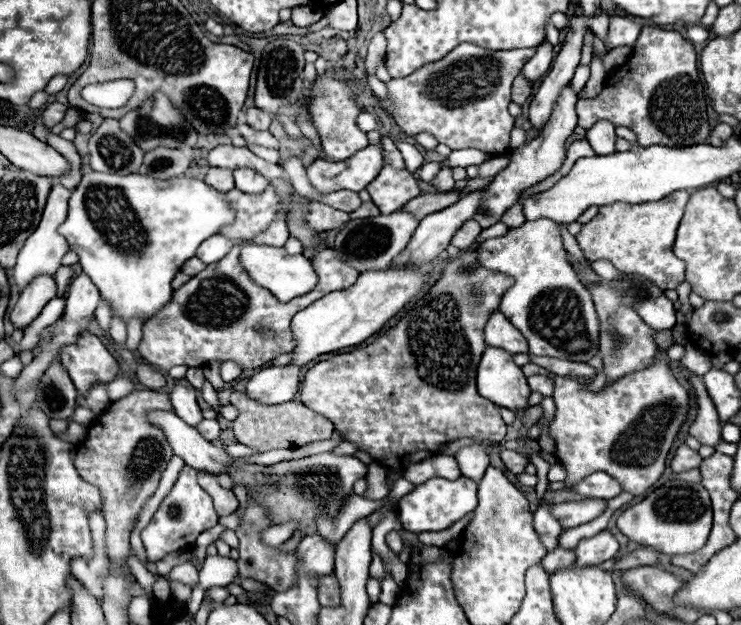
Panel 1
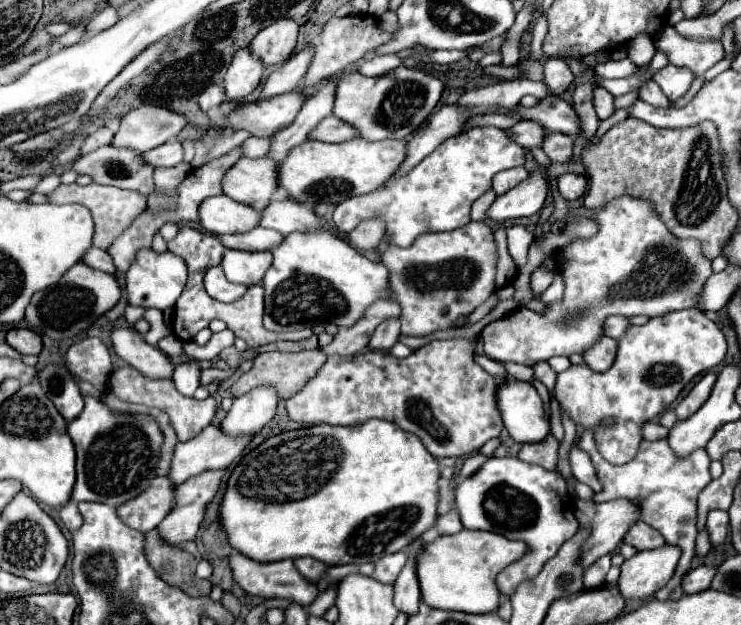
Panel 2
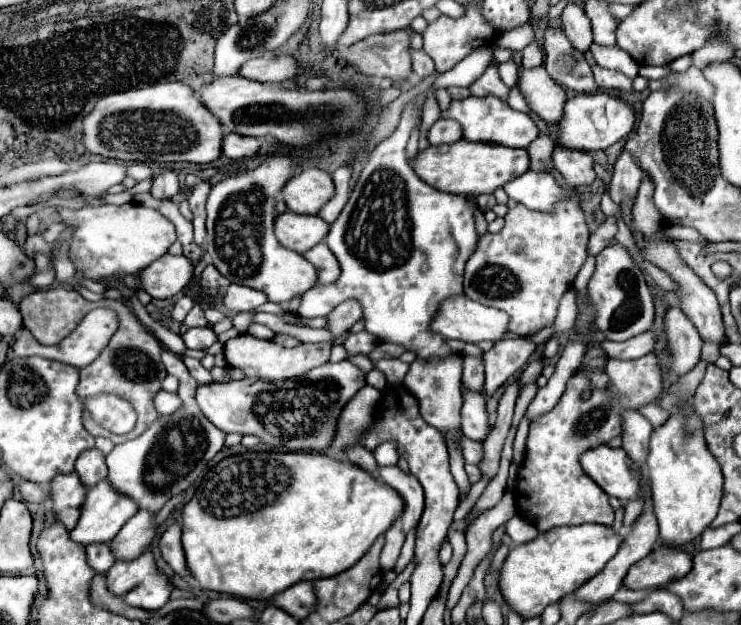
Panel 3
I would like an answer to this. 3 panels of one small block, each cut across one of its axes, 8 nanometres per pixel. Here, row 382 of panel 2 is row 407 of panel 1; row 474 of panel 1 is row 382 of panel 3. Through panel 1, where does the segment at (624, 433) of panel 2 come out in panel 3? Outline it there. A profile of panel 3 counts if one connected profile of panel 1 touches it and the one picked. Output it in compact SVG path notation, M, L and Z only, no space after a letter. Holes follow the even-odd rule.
M654 354L624 362L608 360L606 372L610 376L608 390L594 390L588 398L584 398L588 378L584 378L584 374L574 374L568 380L558 404L550 412L530 420L526 458L518 470L514 498L518 514L532 522L540 532L556 526L574 526L586 522L612 526L614 522L614 510L608 504L608 494L596 482L586 482L580 456L586 450L608 444L608 440L620 436L620 410L638 410L640 406L654 402L662 394L662 376L658 358Z

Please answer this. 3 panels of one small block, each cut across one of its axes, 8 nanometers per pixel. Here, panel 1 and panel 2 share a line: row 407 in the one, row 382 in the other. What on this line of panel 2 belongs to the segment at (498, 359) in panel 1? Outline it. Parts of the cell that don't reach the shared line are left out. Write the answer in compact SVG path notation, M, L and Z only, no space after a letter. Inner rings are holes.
M508 376L498 384L496 406L504 428L516 442L538 442L550 434L550 424L544 414L542 400L530 382Z

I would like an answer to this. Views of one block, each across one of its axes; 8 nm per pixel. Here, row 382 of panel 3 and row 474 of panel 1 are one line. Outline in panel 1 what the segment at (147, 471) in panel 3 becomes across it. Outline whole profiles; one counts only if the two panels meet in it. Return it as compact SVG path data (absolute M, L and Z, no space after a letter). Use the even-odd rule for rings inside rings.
M184 466L180 470L180 476L174 482L172 490L164 496L158 510L154 512L154 518L142 530L142 542L144 542L144 548L146 548L148 562L158 562L166 554L176 552L176 550L190 550L194 546L198 534L210 530L216 524L218 524L218 514L212 506L212 498L200 488L196 470Z

